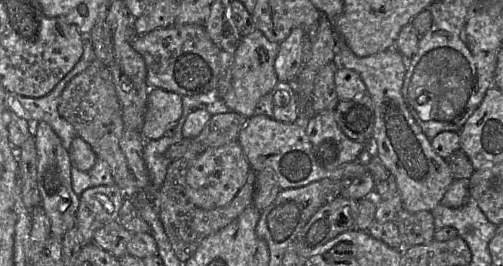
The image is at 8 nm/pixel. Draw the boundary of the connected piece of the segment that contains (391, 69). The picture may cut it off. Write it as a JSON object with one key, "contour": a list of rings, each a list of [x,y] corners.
{"contour":[[[337,37],[334,62],[339,67],[358,72],[374,106],[373,139],[377,143],[377,156],[395,177],[403,209],[411,213],[432,211],[437,207],[454,181],[447,160],[432,148],[431,140],[411,115],[402,95],[402,86],[408,63],[400,51],[391,47],[374,55],[359,57]]]}

